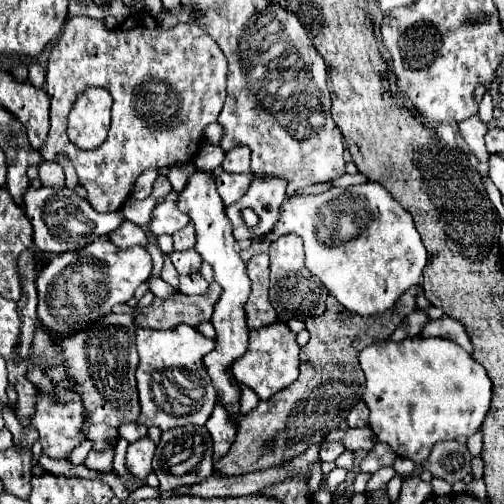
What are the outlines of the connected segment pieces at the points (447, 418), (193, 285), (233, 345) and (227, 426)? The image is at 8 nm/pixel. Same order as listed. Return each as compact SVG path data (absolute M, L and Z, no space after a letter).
M410 338L404 342L380 342L368 346L360 352L360 368L366 374L362 400L370 408L370 428L380 442L388 444L398 456L406 456L416 464L422 464L428 458L436 442L476 434L490 408L492 382L484 366L458 344L442 338Z
M190 274L190 276L180 276L180 284L178 284L178 292L182 294L204 294L208 288L208 282L200 276L200 274Z
M196 172L190 178L188 186L180 192L178 208L192 218L192 222L196 226L196 240L198 240L196 250L204 258L204 262L208 262L214 268L214 280L222 288L222 296L216 302L214 314L212 314L212 320L210 320L212 326L216 328L216 338L214 338L216 348L210 354L206 354L204 364L208 368L208 374L210 374L212 382L214 382L218 398L226 404L230 416L234 420L238 420L238 416L240 416L240 404L238 404L240 390L230 382L230 376L226 372L230 370L232 362L236 358L240 358L248 348L248 326L246 326L244 302L248 300L248 294L250 294L250 278L246 274L246 264L238 254L236 240L232 236L232 224L226 218L224 204L222 204L222 198L216 192L216 184L212 180L212 174Z
M222 402L216 404L214 412L210 414L210 418L206 422L206 428L210 430L210 434L214 438L214 460L218 460L228 452L230 444L236 438L236 426L234 426L234 422L230 422L230 416L226 414L226 408L222 406Z

